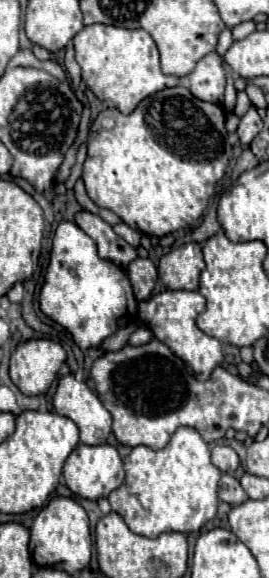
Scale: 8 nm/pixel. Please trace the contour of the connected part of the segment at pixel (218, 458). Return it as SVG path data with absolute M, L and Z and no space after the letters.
M213 446L211 448L211 462L223 472L223 474L235 474L239 466L239 456L229 446Z

